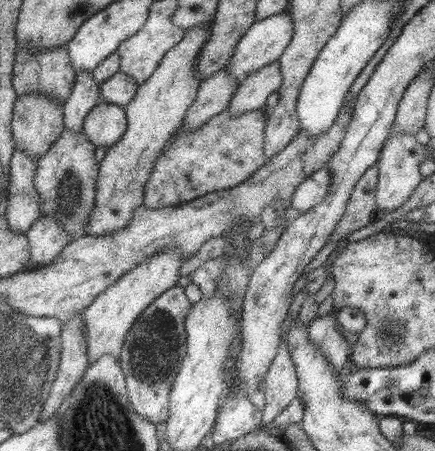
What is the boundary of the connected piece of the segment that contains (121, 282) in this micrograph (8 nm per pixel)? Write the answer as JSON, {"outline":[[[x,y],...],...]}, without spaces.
{"outline":[[[176,248],[160,250],[146,257],[132,270],[116,279],[82,310],[84,340],[86,340],[89,364],[104,354],[112,355],[118,361],[120,348],[122,348],[128,328],[132,326],[136,318],[140,317],[144,308],[156,299],[156,296],[176,286],[179,278],[178,269],[182,262],[180,252]]]}

